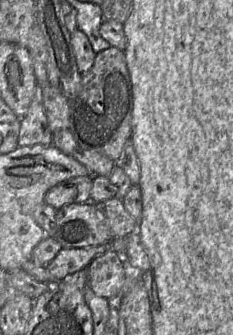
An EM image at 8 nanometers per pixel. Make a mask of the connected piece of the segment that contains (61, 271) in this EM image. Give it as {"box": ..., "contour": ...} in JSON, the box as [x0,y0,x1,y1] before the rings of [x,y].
{"box":[45,241,112,281],"contour":[[[111,241],[107,244],[83,248],[63,247],[56,257],[45,267],[53,281],[60,281],[67,275],[86,269],[89,263],[98,255],[112,249]]]}

